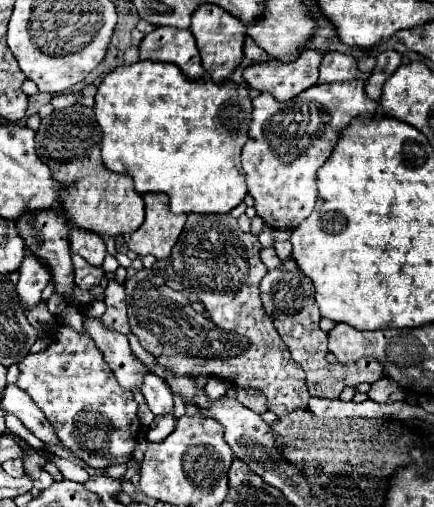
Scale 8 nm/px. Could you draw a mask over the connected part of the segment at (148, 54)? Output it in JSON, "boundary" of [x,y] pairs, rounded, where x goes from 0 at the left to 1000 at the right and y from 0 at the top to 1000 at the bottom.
{"boundary":[[[408,53],[353,57],[320,85],[320,112],[353,120],[394,120],[412,128],[435,156],[459,156],[472,148],[459,101],[449,93],[449,73],[435,57]]]}

